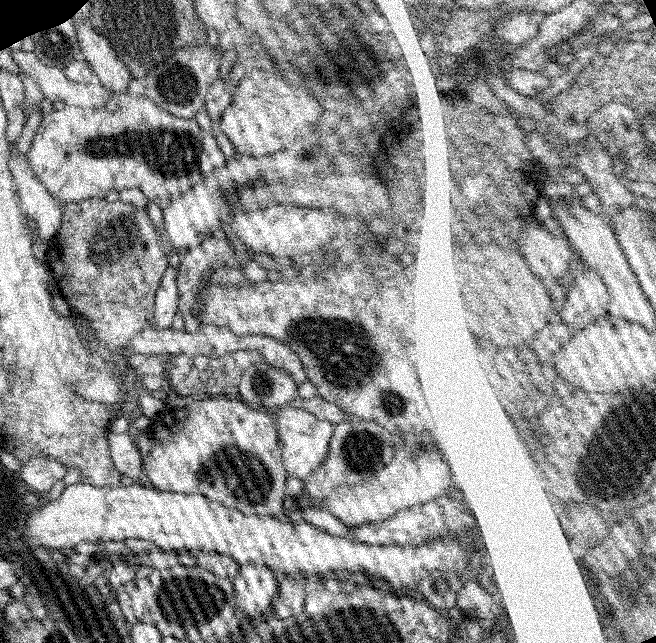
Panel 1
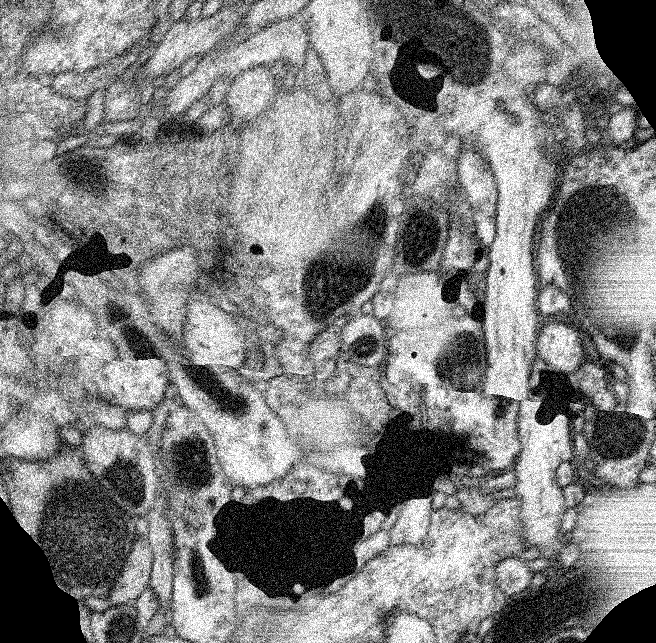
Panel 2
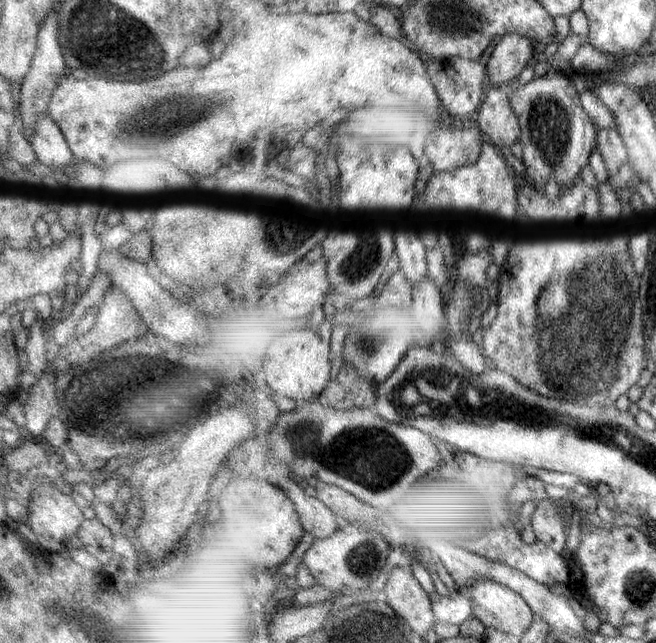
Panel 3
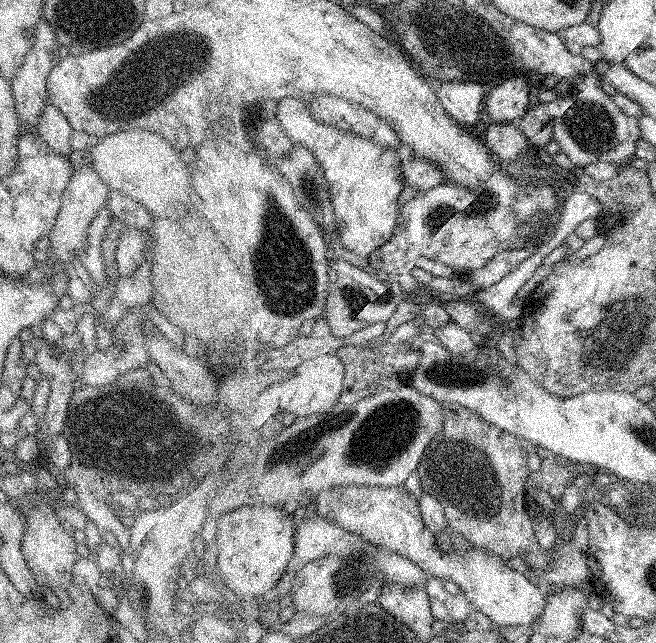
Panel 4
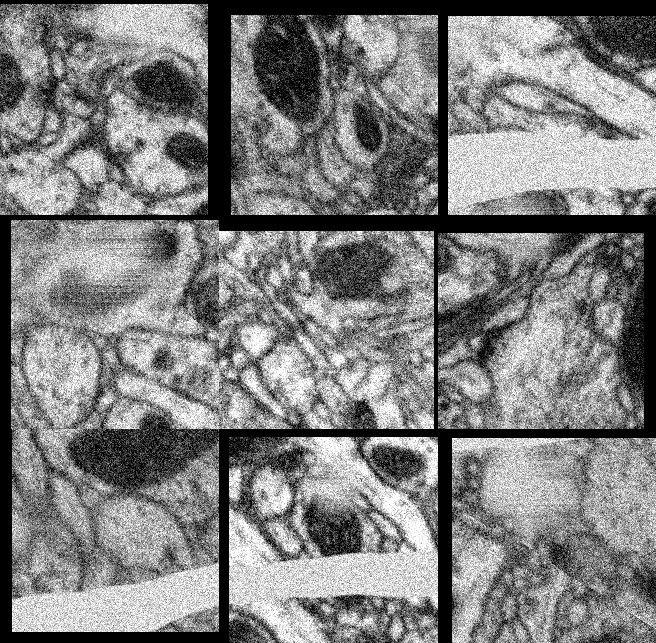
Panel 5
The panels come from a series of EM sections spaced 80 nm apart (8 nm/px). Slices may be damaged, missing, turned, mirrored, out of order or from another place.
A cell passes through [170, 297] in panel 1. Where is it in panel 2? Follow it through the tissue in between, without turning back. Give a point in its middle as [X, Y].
[347, 461]

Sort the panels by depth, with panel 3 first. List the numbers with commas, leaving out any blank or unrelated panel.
3, 4, 5, 2, 1

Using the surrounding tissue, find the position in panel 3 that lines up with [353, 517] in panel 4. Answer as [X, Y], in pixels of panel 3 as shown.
[352, 518]

